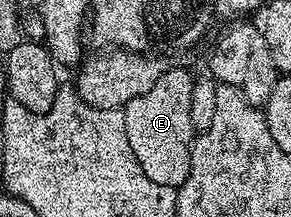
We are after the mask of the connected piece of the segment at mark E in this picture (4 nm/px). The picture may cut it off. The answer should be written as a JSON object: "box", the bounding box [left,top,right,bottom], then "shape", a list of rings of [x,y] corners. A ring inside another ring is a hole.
{"box":[124,67,195,189],"shape":[[[167,67],[146,94],[132,98],[124,107],[129,145],[144,174],[160,186],[177,189],[190,173],[190,151],[194,148],[192,96],[195,77],[182,68]]]}

